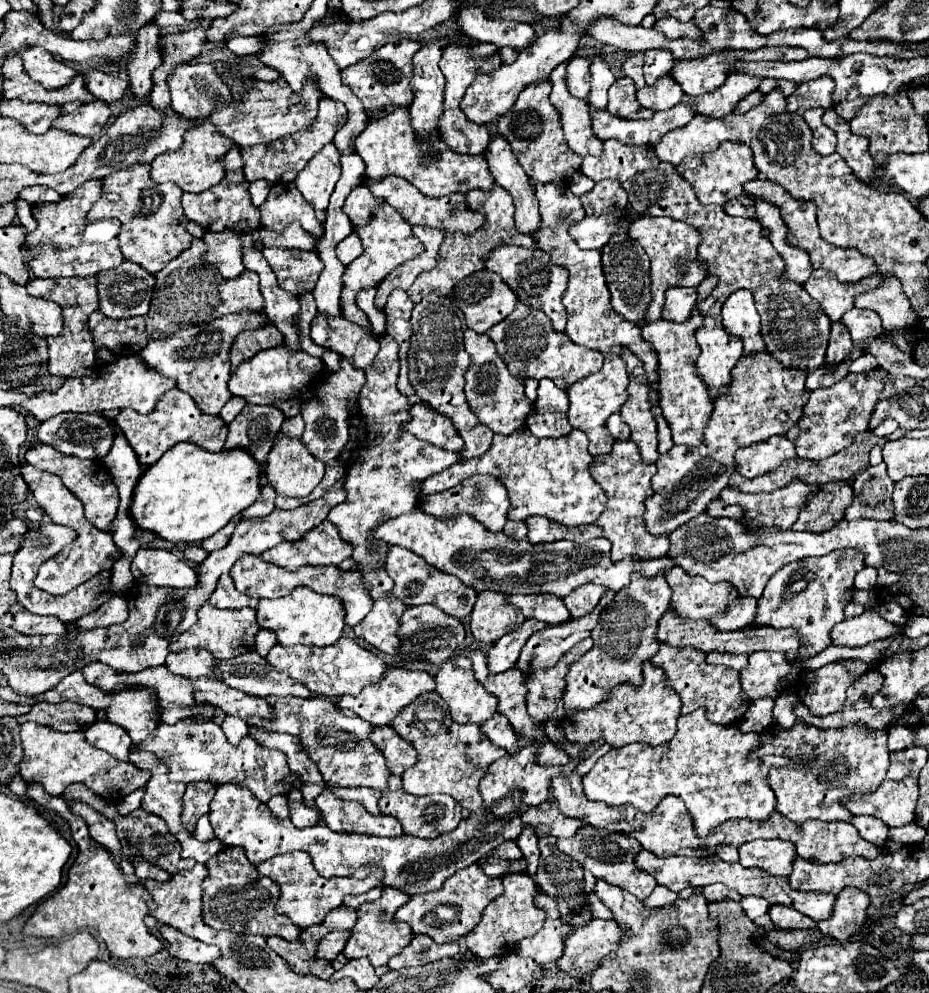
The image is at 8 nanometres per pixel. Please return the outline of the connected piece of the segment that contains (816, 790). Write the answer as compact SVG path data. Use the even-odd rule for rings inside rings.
M796 721L790 729L784 729L776 723L772 723L770 727L766 727L762 733L762 743L750 753L752 757L764 757L770 753L780 753L784 757L792 757L794 765L792 767L772 767L770 775L768 775L768 783L770 789L776 795L776 811L780 811L784 817L788 817L794 823L804 823L808 819L820 819L820 821L850 821L852 813L848 813L848 809L842 807L840 799L848 797L856 791L868 791L868 789L876 789L876 785L880 785L880 781L886 775L888 769L888 733L884 729L878 731L870 731L868 725L858 725L858 723L850 723L846 727L840 729L816 729L804 721ZM808 759L814 759L814 765L806 765Z

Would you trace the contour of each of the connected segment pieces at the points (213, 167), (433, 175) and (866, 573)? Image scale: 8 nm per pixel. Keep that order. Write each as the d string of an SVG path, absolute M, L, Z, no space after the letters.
M208 123L198 125L184 133L184 145L178 151L168 151L168 153L154 157L154 161L150 163L150 167L152 167L150 177L156 183L172 181L182 191L188 191L188 193L202 193L224 179L222 159L234 145L236 143L232 139L224 137L214 125L208 125Z
M396 109L380 121L370 121L360 137L356 137L356 151L366 163L366 177L380 181L388 175L396 175L410 181L428 197L468 193L470 189L490 191L494 187L482 155L452 153L452 149L448 151L448 145L438 135L428 141L418 141L408 121L408 109Z
M872 567L862 569L862 571L856 575L854 587L856 587L856 589L874 589L874 587L876 587L876 569L872 569Z

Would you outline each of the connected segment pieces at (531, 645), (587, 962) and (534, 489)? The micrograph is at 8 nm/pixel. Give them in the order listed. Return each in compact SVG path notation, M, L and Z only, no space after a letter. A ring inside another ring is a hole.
M614 591L604 593L604 597L600 599L600 603L594 607L592 613L584 615L584 619L576 619L576 621L566 621L564 625L548 625L546 629L542 629L540 633L534 633L522 647L520 657L516 661L516 667L522 673L534 671L534 669L548 669L552 665L556 665L556 661L570 651L578 641L590 637L592 629L598 623L600 613L604 611L604 607L608 603L612 603L614 599Z
M592 919L588 925L574 929L566 937L566 949L562 959L556 961L556 967L570 977L590 975L598 969L600 959L618 949L622 929L610 921Z
M520 429L512 435L494 435L492 447L482 457L456 463L428 477L422 483L420 497L452 489L466 477L490 473L498 477L508 489L512 503L508 513L510 519L528 519L532 515L544 515L566 527L590 525L598 519L606 501L604 489L590 475L592 461L594 459L588 453L588 437L576 429L568 437L558 439L538 439L528 433L528 429Z

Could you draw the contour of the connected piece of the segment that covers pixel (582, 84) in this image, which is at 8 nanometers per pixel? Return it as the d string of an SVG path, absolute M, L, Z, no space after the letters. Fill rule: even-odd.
M574 57L566 67L566 87L578 99L588 99L590 95L590 61L584 57Z

